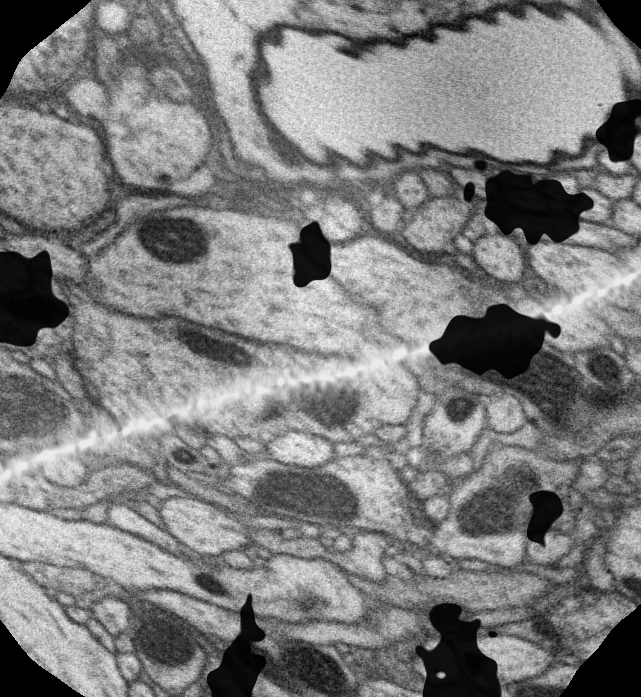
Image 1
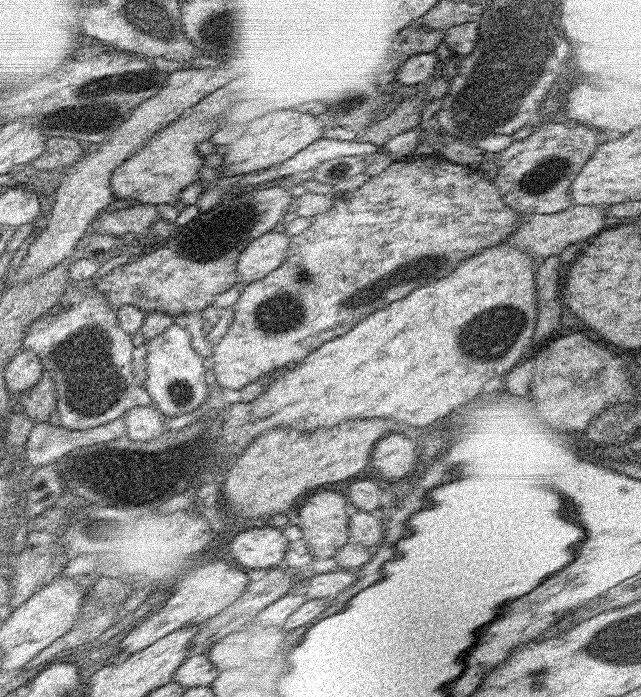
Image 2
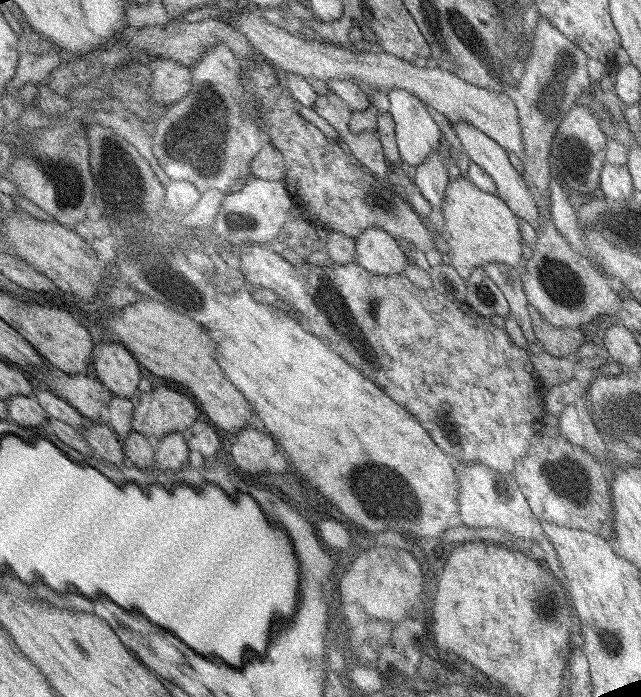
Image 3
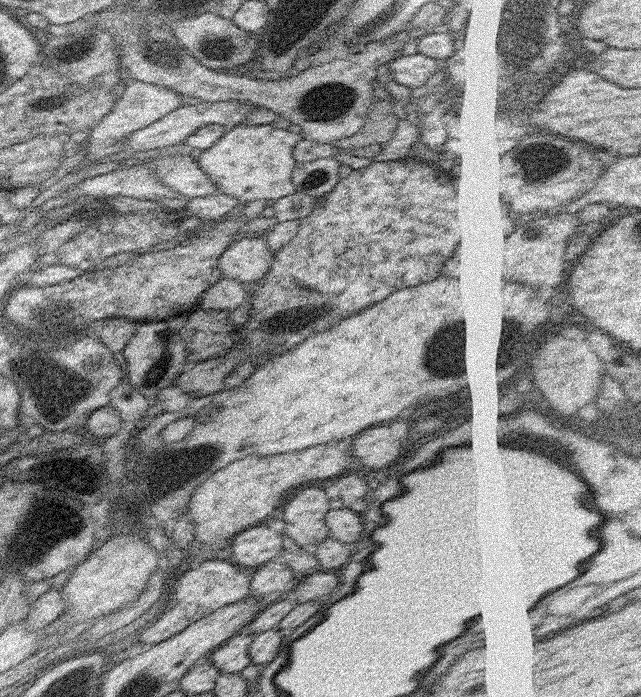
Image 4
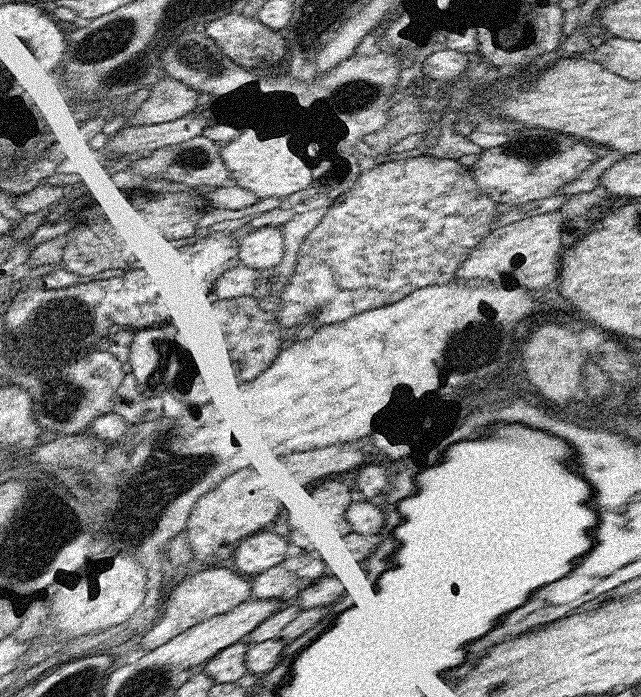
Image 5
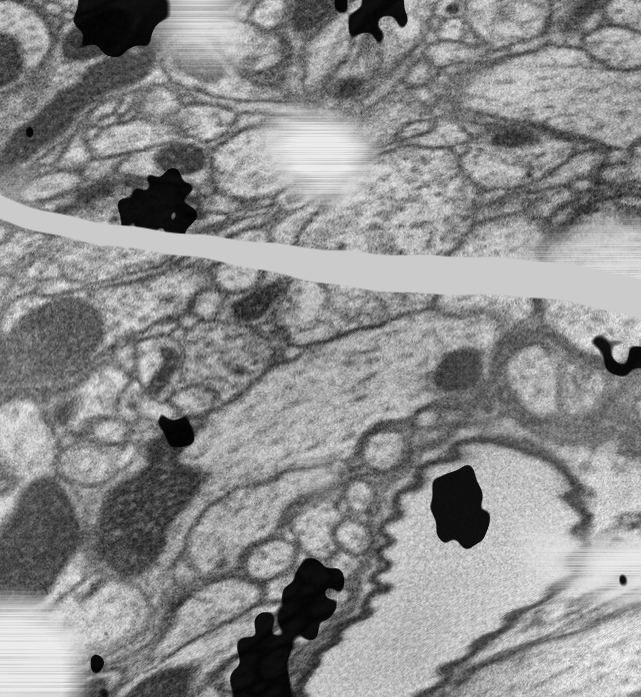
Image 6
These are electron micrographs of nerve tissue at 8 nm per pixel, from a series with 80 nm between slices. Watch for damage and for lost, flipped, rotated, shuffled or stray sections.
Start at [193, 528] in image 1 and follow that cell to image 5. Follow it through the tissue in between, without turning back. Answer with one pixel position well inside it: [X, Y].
[271, 160]

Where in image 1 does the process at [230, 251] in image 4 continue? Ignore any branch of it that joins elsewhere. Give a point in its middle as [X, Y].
[298, 448]

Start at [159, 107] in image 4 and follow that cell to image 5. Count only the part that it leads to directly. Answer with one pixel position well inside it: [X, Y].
[171, 99]

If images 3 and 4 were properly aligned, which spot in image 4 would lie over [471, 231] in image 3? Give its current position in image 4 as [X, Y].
[257, 165]

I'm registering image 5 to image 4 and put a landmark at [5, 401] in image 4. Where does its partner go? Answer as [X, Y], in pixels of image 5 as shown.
[14, 407]

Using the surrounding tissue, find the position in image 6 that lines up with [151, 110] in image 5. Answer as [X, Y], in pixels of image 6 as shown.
[144, 106]

